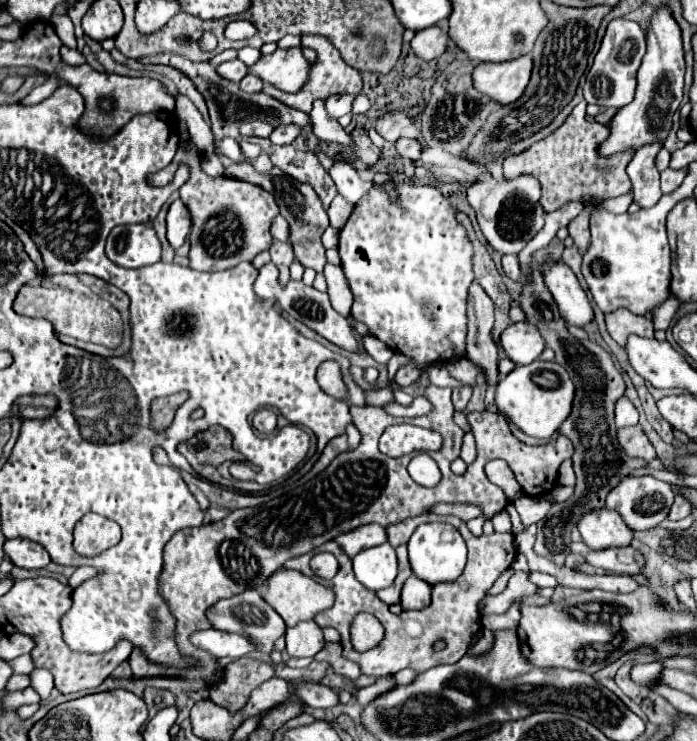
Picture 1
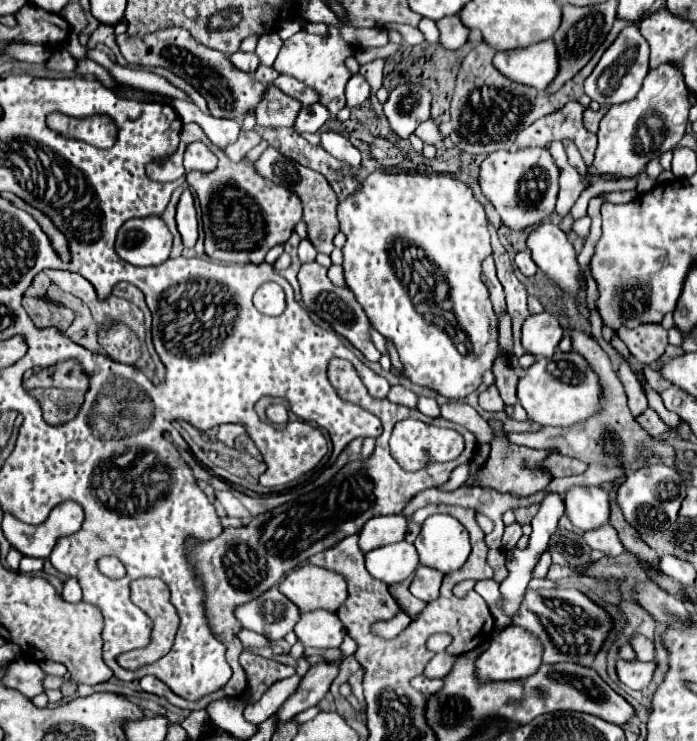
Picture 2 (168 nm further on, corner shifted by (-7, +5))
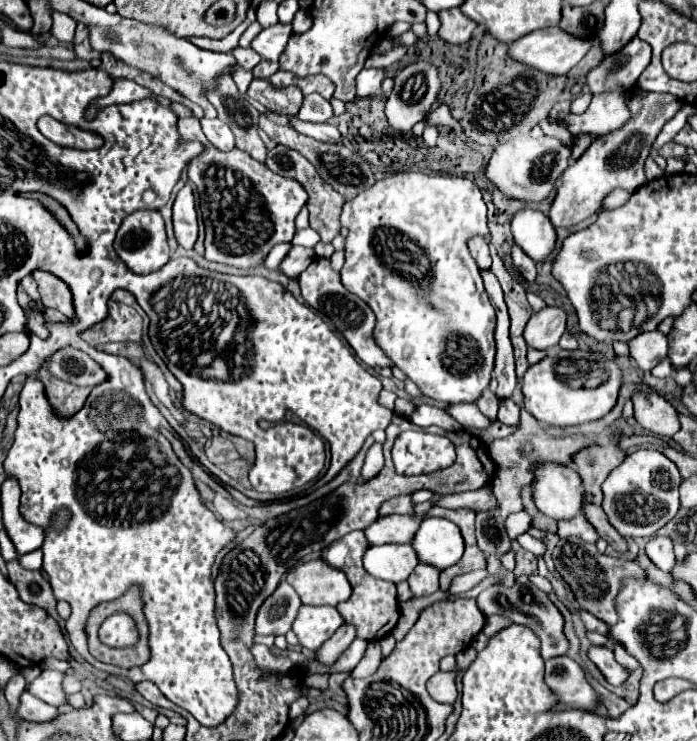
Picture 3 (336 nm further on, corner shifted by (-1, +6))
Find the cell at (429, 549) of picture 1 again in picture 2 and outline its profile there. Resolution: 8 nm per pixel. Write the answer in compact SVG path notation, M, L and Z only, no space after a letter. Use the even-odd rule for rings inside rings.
M433 515L421 525L421 533L415 539L415 547L421 559L421 565L429 565L441 573L451 573L455 569L461 569L471 553L469 535L467 531L457 523L451 515Z

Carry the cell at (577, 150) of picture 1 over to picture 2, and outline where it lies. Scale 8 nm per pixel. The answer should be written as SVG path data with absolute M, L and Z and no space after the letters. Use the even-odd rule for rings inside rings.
M577 101L567 103L555 113L549 113L517 135L517 147L547 147L549 141L571 139L587 165L591 165L597 137L583 127L583 105Z

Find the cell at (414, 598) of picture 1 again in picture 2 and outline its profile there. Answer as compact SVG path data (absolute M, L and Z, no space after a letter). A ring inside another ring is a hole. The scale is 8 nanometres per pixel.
M419 565L415 571L415 577L411 581L411 593L415 597L419 597L421 601L435 601L439 597L439 587L441 587L441 579L443 573L439 573L437 569Z

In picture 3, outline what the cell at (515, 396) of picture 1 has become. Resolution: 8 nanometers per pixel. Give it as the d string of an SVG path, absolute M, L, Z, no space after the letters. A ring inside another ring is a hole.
M555 346L555 352L549 350L541 362L529 366L525 372L521 382L523 406L541 424L577 426L603 418L615 406L621 384L623 380L617 364L605 360L595 352L563 350Z

